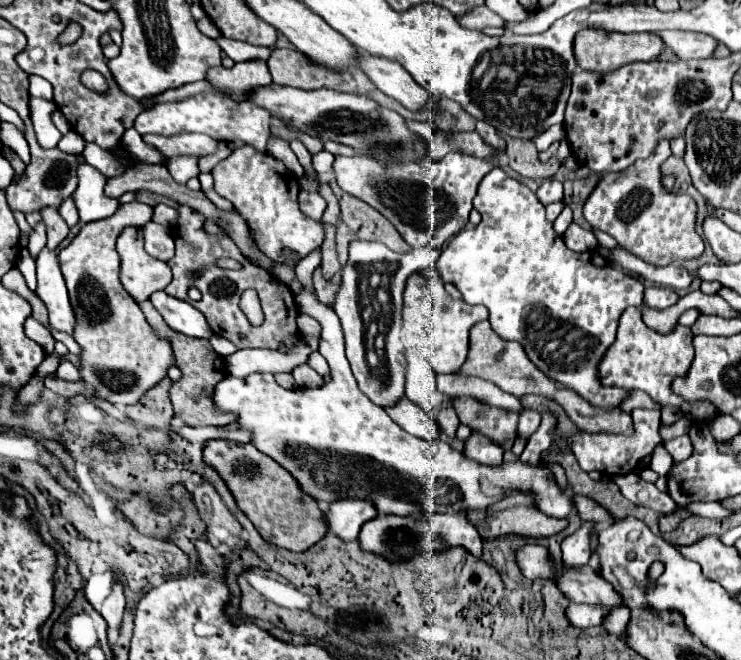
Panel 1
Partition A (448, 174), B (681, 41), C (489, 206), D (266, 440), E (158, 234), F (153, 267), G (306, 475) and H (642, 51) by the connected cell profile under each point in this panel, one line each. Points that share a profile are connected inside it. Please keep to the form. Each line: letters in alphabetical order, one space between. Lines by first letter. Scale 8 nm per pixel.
A
B
C
D G
E
F
H

